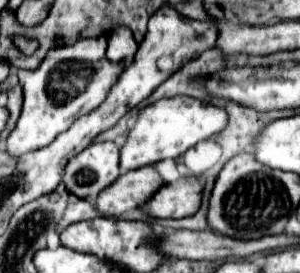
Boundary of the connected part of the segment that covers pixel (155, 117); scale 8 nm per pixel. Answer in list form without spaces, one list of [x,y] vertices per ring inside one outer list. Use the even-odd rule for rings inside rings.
[[[186,95],[160,99],[140,111],[136,125],[130,129],[126,145],[120,149],[120,169],[126,173],[144,165],[154,165],[162,159],[176,159],[196,143],[218,135],[226,125],[228,113],[212,103],[202,103],[200,99]]]

